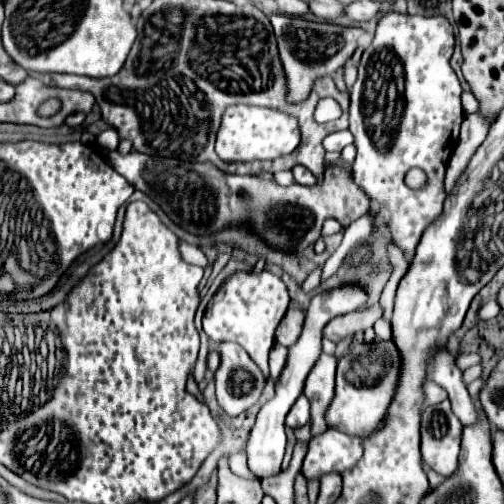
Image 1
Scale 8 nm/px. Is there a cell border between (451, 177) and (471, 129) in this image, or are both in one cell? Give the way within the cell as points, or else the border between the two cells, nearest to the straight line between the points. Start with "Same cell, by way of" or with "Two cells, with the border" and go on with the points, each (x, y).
Same cell, by way of (471, 143)

